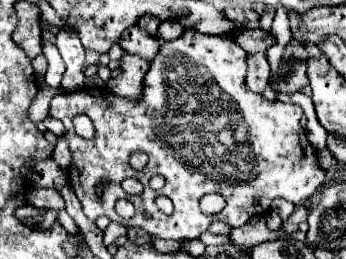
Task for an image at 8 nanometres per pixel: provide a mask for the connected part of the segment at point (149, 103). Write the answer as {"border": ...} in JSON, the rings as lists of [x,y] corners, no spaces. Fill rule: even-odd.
{"border":[[[186,28],[180,38],[170,40],[170,42],[162,42],[162,46],[160,46],[156,58],[150,62],[150,68],[148,68],[148,72],[146,72],[146,76],[144,76],[144,90],[142,90],[140,100],[120,98],[120,96],[112,94],[108,88],[80,88],[80,90],[74,90],[74,92],[56,94],[56,96],[52,98],[52,104],[50,104],[50,114],[52,114],[52,118],[58,118],[58,120],[66,126],[64,138],[68,140],[68,146],[70,146],[70,152],[72,152],[72,166],[70,166],[70,172],[68,172],[68,174],[70,174],[70,184],[72,184],[76,196],[80,198],[80,202],[82,202],[82,206],[84,206],[84,214],[86,214],[90,220],[96,220],[98,216],[108,216],[108,218],[114,220],[114,222],[120,222],[120,224],[124,224],[124,226],[138,226],[138,228],[142,228],[142,230],[146,230],[148,234],[158,236],[158,238],[194,240],[194,238],[198,238],[202,232],[206,232],[206,230],[208,230],[208,224],[214,222],[214,220],[226,220],[232,228],[244,226],[252,216],[264,214],[264,212],[270,208],[270,204],[272,204],[274,198],[286,198],[286,200],[290,200],[292,204],[302,204],[304,200],[308,200],[308,198],[316,192],[316,188],[324,182],[326,172],[318,166],[318,162],[316,162],[316,150],[314,150],[314,146],[308,142],[304,128],[300,126],[300,118],[302,118],[302,114],[304,114],[302,108],[300,108],[298,104],[294,104],[294,102],[266,100],[264,96],[260,96],[260,94],[256,94],[256,92],[250,92],[250,90],[246,88],[244,76],[246,76],[246,52],[244,52],[232,38],[228,38],[228,36],[210,36],[210,34],[202,34],[202,32],[198,32],[198,30]],[[78,114],[86,114],[86,116],[92,120],[94,130],[96,130],[96,134],[94,134],[92,140],[84,140],[82,136],[76,134],[76,130],[74,130],[74,126],[72,126],[72,118],[78,116]],[[136,150],[146,152],[148,158],[150,158],[148,164],[146,164],[142,170],[132,170],[132,166],[128,164],[130,154],[136,152]],[[154,174],[162,174],[162,176],[166,178],[166,186],[164,186],[164,188],[152,190],[152,188],[148,186],[148,180],[150,180]],[[126,178],[138,178],[138,180],[142,182],[142,186],[144,186],[144,192],[138,194],[138,196],[126,194],[126,192],[122,190],[122,186],[120,186],[122,180],[126,180]],[[98,184],[104,184],[104,188],[102,188],[102,200],[98,200]],[[208,192],[218,192],[218,194],[222,194],[222,196],[226,198],[226,208],[224,208],[222,212],[218,212],[218,214],[204,214],[204,212],[200,210],[200,198],[202,198],[204,194],[208,194]],[[160,194],[168,196],[168,198],[174,202],[174,214],[172,214],[172,216],[166,216],[166,214],[162,214],[162,212],[156,208],[154,198],[160,196]],[[120,198],[130,200],[130,202],[134,204],[134,208],[144,208],[144,210],[148,210],[148,212],[152,214],[152,218],[136,216],[136,214],[134,214],[134,218],[122,220],[122,218],[114,212],[114,202],[120,200]]]}

